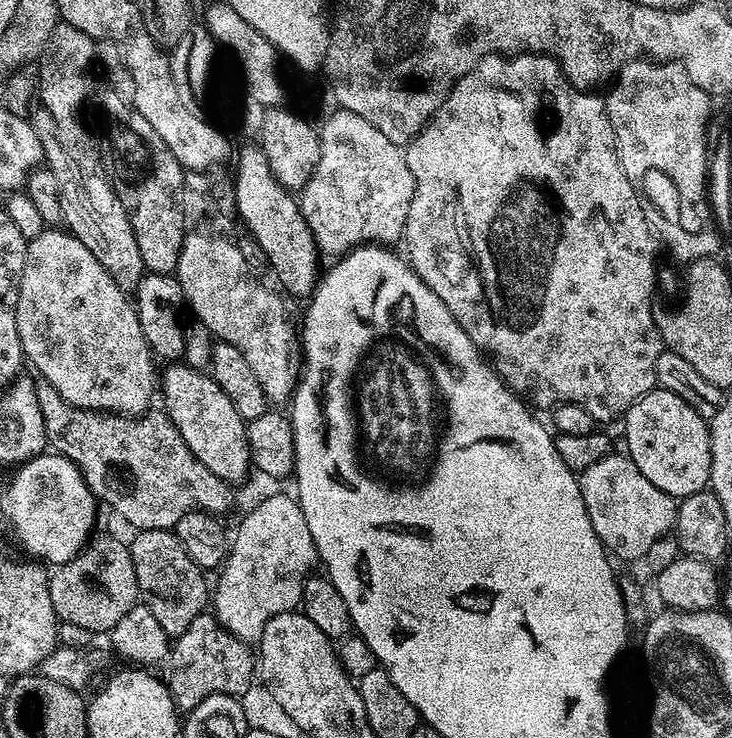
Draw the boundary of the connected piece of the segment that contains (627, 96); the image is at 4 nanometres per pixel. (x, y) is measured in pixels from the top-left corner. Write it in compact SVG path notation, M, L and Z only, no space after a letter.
M652 58L632 60L620 69L608 90L606 105L609 122L612 123L616 135L617 154L622 170L628 174L629 179L636 182L640 180L643 172L662 170L677 187L680 196L686 196L690 192L703 193L709 177L707 128L710 124L708 118L710 97L690 79L685 65L680 62L657 62Z

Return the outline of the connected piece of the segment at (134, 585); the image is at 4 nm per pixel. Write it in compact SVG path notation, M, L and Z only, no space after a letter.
M98 536L89 539L77 556L51 569L48 589L50 602L63 623L82 626L93 634L108 634L138 603L140 587L134 574L131 547L112 536Z

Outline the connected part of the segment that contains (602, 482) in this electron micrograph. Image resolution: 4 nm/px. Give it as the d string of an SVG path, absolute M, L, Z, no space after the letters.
M610 454L579 473L582 498L586 502L586 514L590 514L590 522L605 549L617 561L636 560L639 556L641 559L647 557L648 548L656 539L675 529L677 501L658 490L654 482L646 482L627 455L616 455Z

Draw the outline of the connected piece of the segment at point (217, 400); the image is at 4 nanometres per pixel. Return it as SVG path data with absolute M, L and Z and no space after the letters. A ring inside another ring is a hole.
M172 362L167 365L164 377L159 377L158 392L164 395L163 411L173 426L182 434L186 446L196 453L198 460L203 460L206 470L210 474L218 474L230 486L250 472L252 456L248 453L248 438L246 435L246 422L234 410L234 402L222 394L222 386L213 380L211 375L191 368L185 362ZM213 444L216 449L211 452L208 447ZM212 456L212 460L210 459Z

